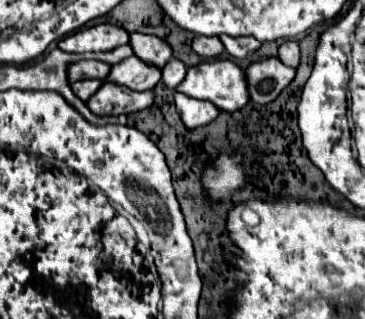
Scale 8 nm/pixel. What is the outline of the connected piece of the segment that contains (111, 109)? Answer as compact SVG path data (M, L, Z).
M103 83L101 89L89 97L85 103L95 115L129 115L141 111L153 103L153 91L127 91L125 87L113 87L113 83Z

